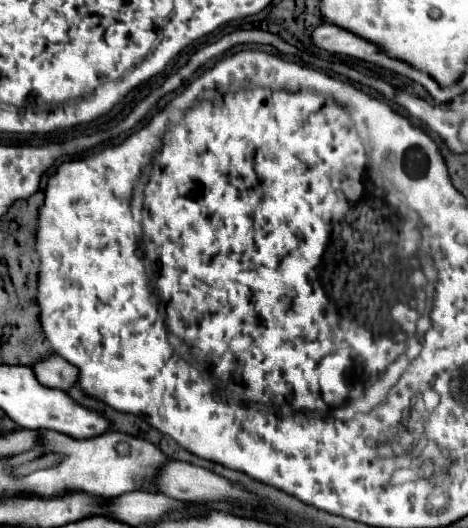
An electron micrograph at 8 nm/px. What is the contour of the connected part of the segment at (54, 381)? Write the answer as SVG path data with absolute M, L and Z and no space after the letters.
M48 356L44 362L38 362L34 374L44 386L56 390L70 390L78 382L78 368L60 356Z

